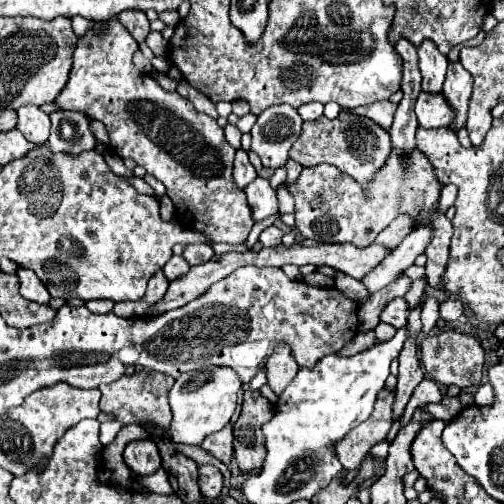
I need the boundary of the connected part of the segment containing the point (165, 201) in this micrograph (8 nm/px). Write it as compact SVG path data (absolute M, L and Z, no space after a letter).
M165 194L160 197L160 216L164 221L173 221L175 219L176 208L169 197Z

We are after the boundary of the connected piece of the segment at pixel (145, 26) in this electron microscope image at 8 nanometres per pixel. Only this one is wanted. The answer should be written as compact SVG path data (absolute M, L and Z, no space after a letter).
M122 11L118 15L118 19L122 21L122 25L130 31L130 35L142 43L146 39L146 35L150 33L150 23L146 19L146 13L142 11Z

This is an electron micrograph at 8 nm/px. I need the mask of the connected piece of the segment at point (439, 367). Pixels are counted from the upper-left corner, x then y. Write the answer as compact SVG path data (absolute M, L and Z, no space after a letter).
M436 331L420 337L422 363L430 377L442 385L456 385L460 389L476 389L482 383L484 373L484 349L480 343L458 331Z

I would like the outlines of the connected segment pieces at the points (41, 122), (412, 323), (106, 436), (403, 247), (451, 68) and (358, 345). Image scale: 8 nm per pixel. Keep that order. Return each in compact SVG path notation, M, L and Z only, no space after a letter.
M36 105L20 107L16 129L22 131L22 135L26 135L28 141L42 145L50 135L50 117Z
M426 293L422 295L420 303L410 311L408 317L408 333L406 333L406 341L404 347L400 351L400 369L398 369L398 387L396 387L396 407L394 407L394 419L398 419L404 413L404 407L412 395L412 391L416 389L416 385L424 379L424 371L420 367L420 361L416 357L416 339L420 333L420 313L422 313L422 305L426 301Z
M116 419L101 423L100 443L102 443L102 445L108 445L108 443L112 443L112 441L114 441L114 437L116 437L116 433L120 431L120 427L122 427L122 423Z
M424 223L424 227L416 227L410 235L406 235L398 247L394 247L372 271L368 271L360 279L360 283L366 287L366 291L368 293L380 291L380 287L386 287L398 275L402 275L402 271L406 267L414 265L414 259L420 253L424 253L424 247L428 245L430 235L432 235L432 229L428 227L428 223Z
M450 61L448 63L448 73L446 73L442 93L448 99L448 103L452 103L452 109L456 111L456 119L452 121L450 129L458 131L460 127L466 125L468 95L472 93L472 77L468 75L468 71L462 67L460 61L454 61L454 63Z
M360 331L344 349L340 349L340 355L354 355L358 351L370 349L370 345L376 341L374 331Z

